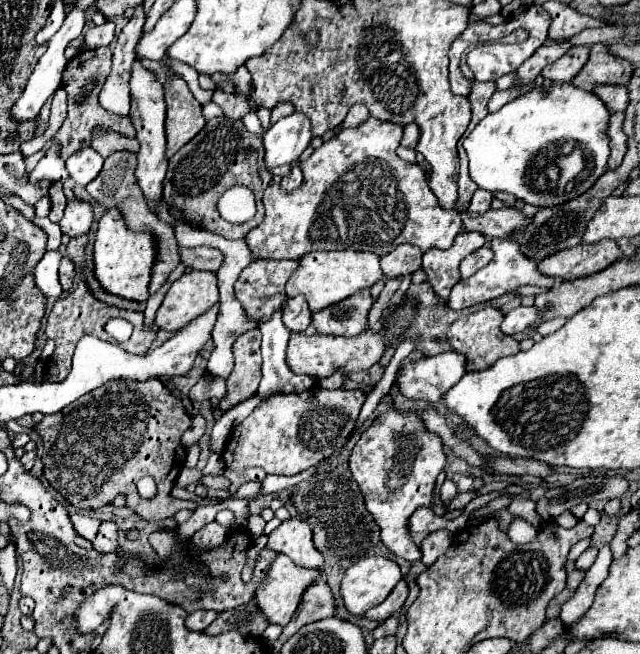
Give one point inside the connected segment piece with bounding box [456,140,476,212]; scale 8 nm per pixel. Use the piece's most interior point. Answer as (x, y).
(466, 187)

